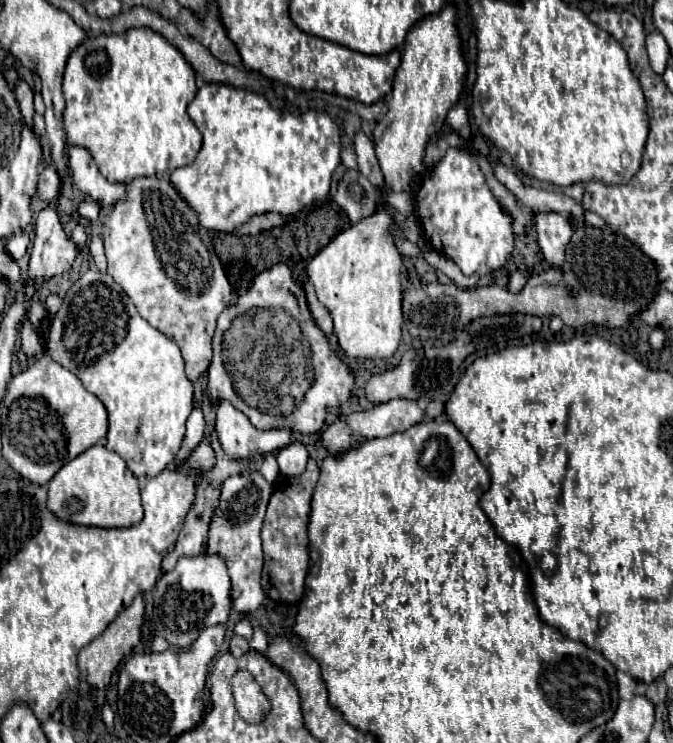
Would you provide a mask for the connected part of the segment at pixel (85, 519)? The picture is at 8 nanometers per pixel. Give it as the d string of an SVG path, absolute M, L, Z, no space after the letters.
M94 445L86 449L82 455L66 463L48 483L48 511L58 519L64 519L72 525L84 527L132 527L142 521L142 503L140 503L140 487L138 479L128 471L122 457L114 451L108 451L104 445Z

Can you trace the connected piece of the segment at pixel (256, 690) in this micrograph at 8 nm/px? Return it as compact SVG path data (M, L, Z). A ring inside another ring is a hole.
M238 671L232 675L232 695L238 715L248 723L260 723L260 719L264 719L270 710L269 700L248 671Z

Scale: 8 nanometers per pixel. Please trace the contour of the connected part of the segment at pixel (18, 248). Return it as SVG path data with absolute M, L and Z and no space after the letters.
M20 233L20 235L14 235L14 237L10 237L10 239L6 241L6 249L10 251L10 255L12 255L16 261L20 261L20 259L26 255L28 243L30 243L28 235L26 235L26 233Z

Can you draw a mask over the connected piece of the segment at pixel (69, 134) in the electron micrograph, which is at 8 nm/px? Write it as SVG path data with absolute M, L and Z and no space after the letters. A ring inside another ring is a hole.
M130 29L120 35L84 39L68 57L62 89L66 99L64 129L68 145L88 149L100 173L110 183L130 183L136 177L186 167L202 147L202 135L186 113L188 103L196 95L194 71L182 53L152 29Z

